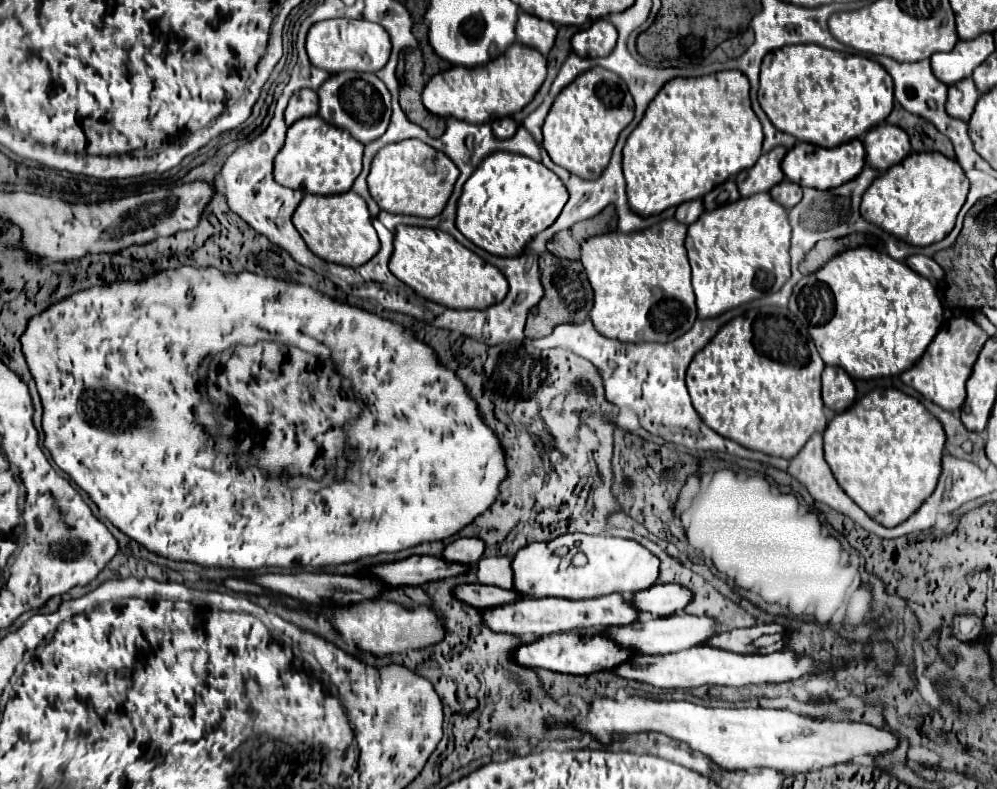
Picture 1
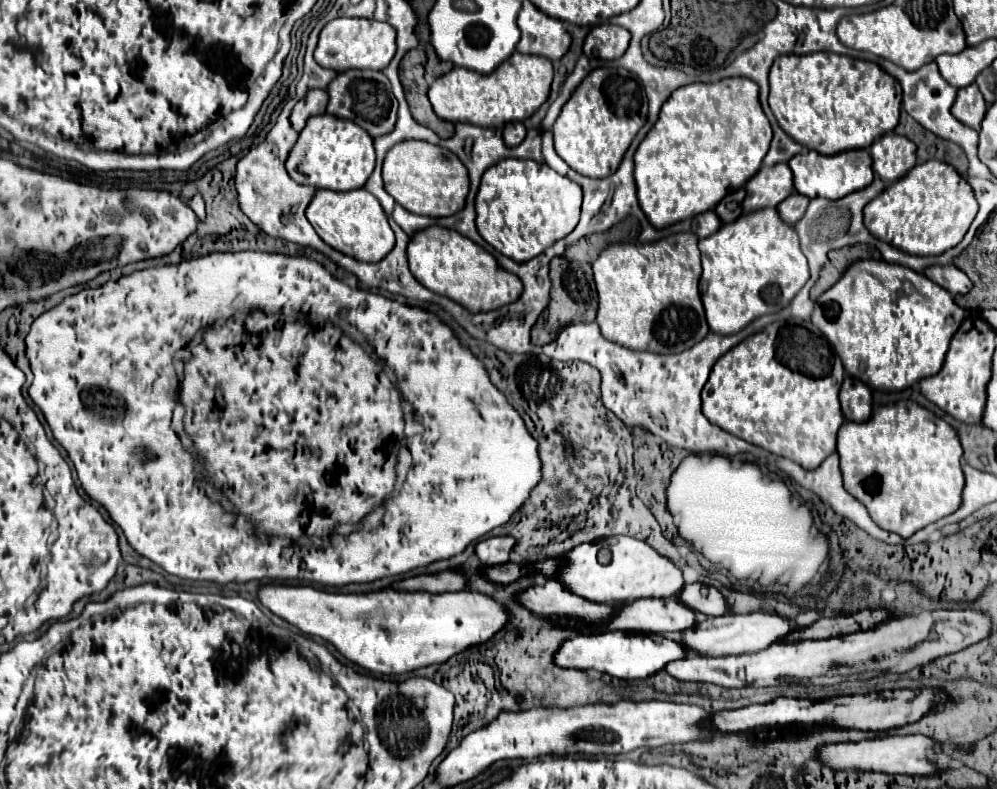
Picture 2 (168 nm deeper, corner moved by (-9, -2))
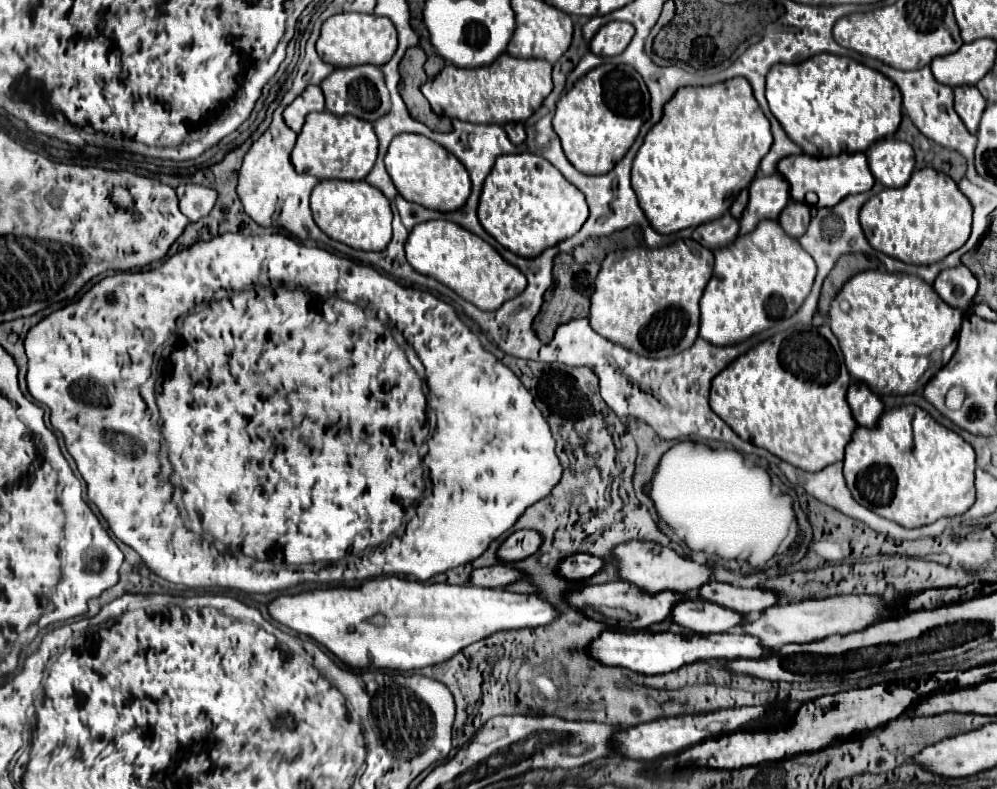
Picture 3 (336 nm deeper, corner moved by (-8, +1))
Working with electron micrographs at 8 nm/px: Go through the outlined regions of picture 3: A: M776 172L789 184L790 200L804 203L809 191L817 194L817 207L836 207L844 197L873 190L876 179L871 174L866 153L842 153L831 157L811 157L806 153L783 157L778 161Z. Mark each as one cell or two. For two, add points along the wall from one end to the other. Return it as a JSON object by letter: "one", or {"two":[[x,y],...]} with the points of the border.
{"A":"one"}

